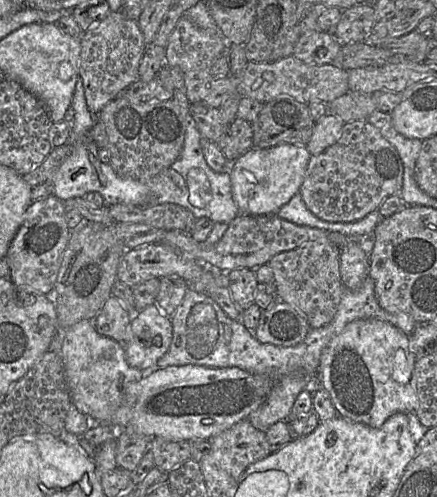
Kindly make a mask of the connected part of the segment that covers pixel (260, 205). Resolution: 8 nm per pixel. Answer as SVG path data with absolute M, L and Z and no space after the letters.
M281 144L270 148L250 148L229 166L232 196L240 213L276 215L299 192L310 153L306 146Z

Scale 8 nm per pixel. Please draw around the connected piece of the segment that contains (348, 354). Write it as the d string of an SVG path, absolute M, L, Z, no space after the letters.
M374 318L355 320L322 351L316 374L317 387L312 386L309 391L326 391L340 417L377 429L395 413L416 414L416 360L409 349L409 336L399 328Z

